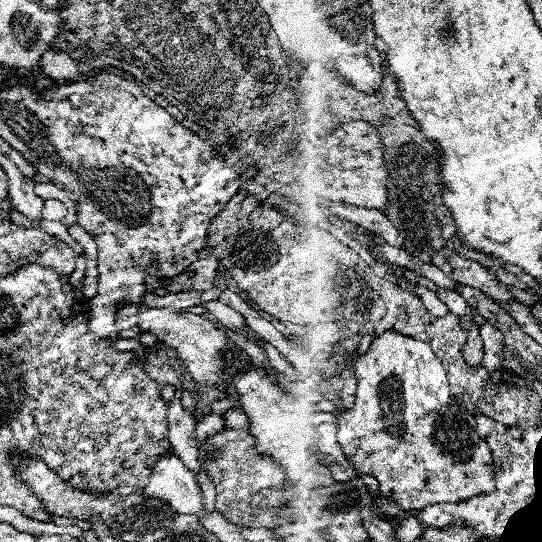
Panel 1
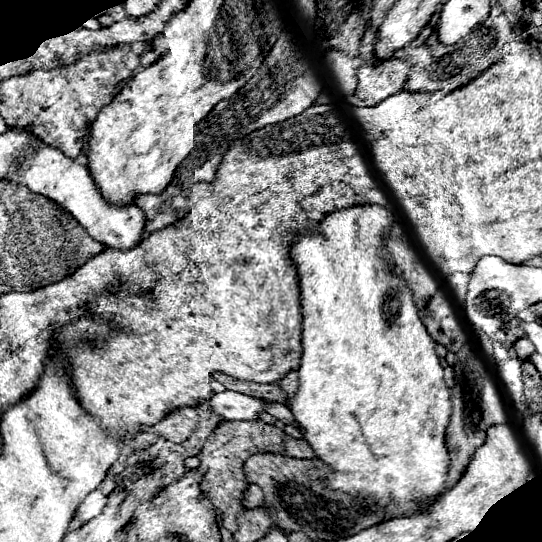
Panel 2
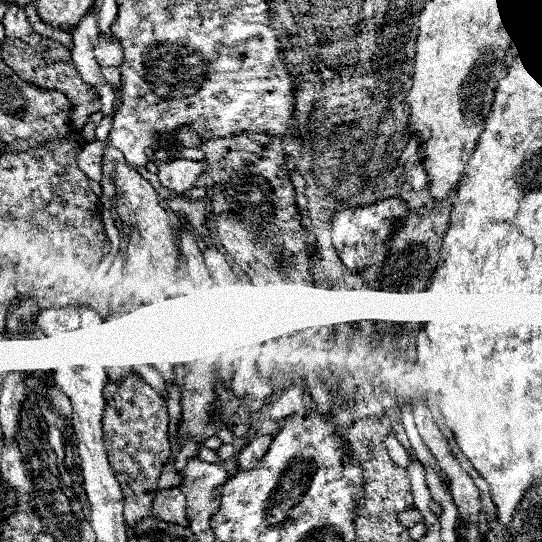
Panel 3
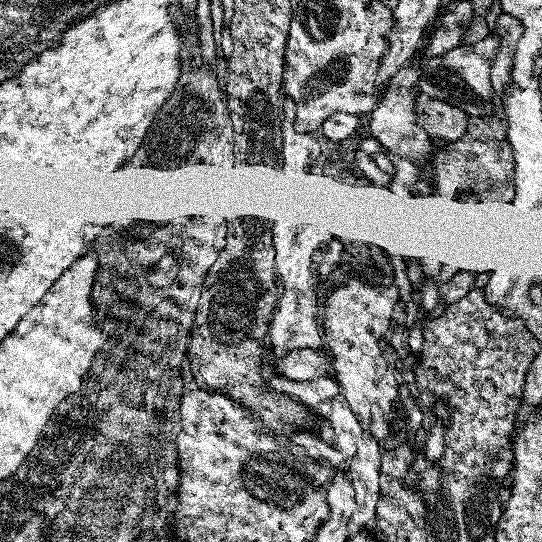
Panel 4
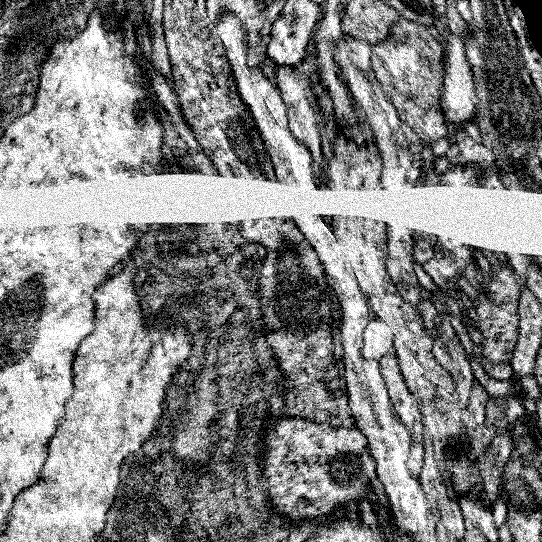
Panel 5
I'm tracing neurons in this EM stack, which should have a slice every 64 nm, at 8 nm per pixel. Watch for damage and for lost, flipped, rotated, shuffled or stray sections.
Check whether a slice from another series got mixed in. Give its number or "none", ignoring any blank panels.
2

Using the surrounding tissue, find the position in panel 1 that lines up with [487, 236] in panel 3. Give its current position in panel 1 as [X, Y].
[455, 112]

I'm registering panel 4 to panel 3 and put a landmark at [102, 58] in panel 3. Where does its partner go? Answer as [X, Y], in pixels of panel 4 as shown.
[350, 501]

